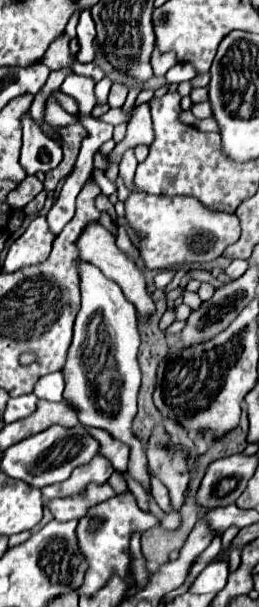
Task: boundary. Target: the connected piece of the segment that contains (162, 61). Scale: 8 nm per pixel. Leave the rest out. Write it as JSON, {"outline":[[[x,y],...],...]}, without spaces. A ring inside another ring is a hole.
{"outline":[[[154,47],[150,61],[152,61],[154,75],[166,75],[166,71],[176,65],[176,55],[174,55],[174,53],[160,53],[160,51]]]}

